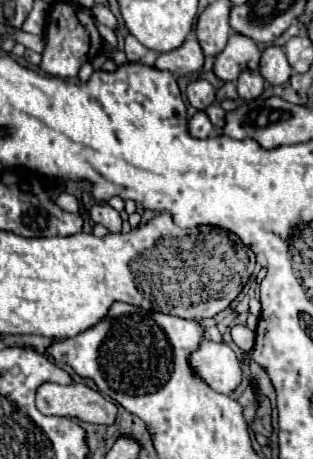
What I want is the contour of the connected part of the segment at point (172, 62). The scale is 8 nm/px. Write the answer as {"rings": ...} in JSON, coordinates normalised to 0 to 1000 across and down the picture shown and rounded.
{"rings":[[[604,74],[578,105],[527,113],[527,118],[508,118],[502,135],[495,135],[495,148],[540,153],[559,166],[578,166],[578,161],[636,157],[649,148],[649,139],[655,139],[649,109],[642,109],[623,74]]]}

